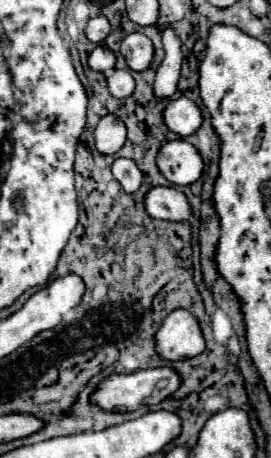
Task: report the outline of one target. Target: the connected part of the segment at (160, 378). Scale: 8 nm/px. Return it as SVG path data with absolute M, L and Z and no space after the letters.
M159 367L159 369L145 369L145 371L135 371L135 373L111 373L109 377L105 377L95 391L91 393L91 403L101 407L103 411L117 411L117 413L125 413L125 411L135 411L141 405L157 405L159 401L163 401L165 397L169 397L173 391L177 391L179 387L179 375L169 369L169 367Z

